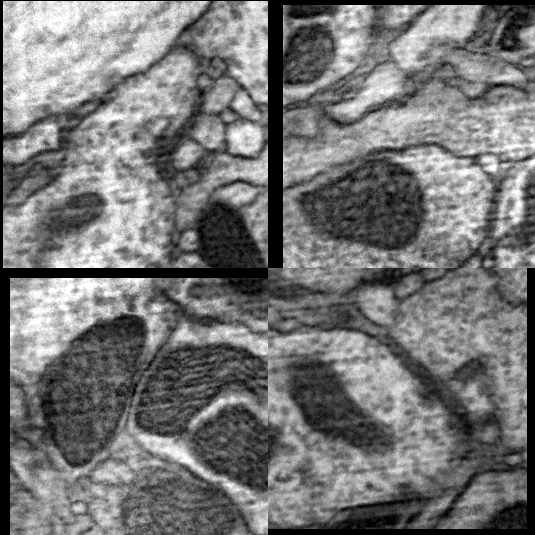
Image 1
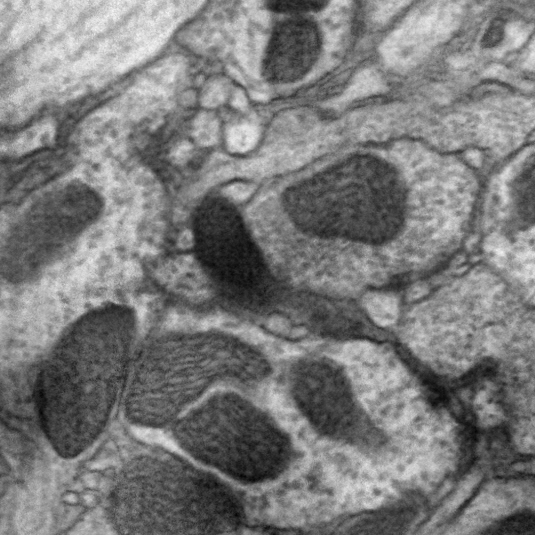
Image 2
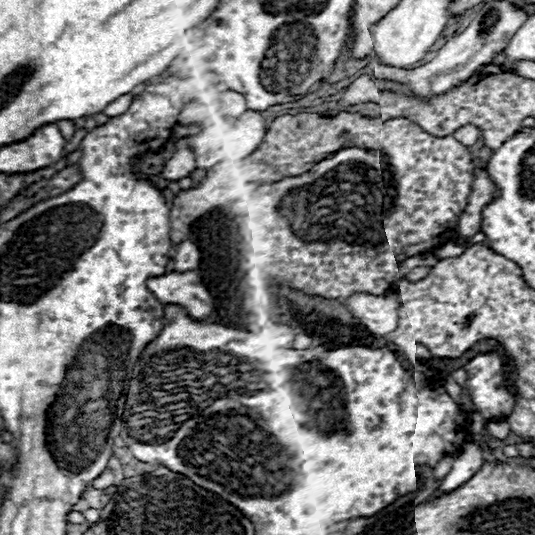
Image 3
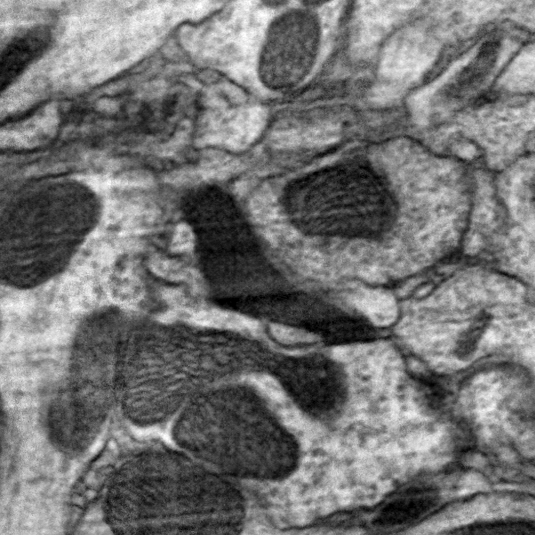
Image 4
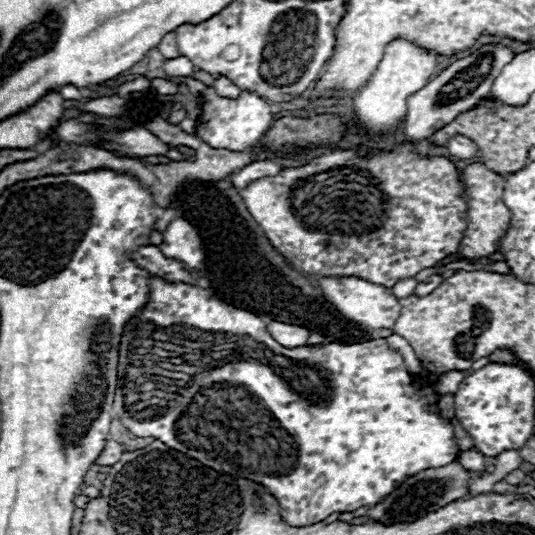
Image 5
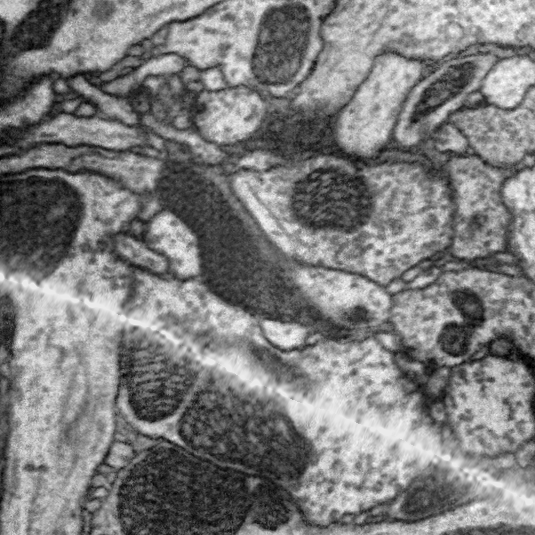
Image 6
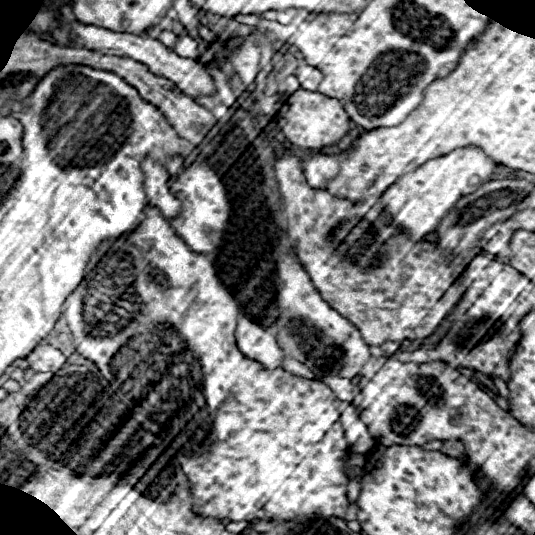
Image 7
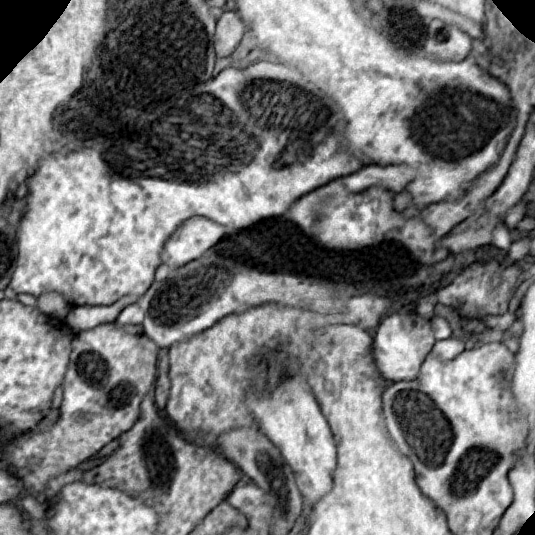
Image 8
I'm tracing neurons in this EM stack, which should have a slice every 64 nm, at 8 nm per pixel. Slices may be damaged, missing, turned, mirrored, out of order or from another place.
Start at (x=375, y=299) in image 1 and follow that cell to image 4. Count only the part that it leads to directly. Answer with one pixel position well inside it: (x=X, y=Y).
(x=378, y=306)

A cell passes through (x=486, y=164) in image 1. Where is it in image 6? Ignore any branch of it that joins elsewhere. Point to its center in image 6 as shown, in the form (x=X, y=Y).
(x=449, y=139)

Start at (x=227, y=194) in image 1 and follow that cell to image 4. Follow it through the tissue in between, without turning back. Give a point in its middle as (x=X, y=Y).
(x=242, y=186)

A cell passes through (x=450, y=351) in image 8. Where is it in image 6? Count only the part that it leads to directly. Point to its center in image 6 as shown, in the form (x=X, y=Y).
(x=212, y=80)

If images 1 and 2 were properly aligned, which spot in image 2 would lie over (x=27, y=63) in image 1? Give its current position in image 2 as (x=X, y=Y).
(x=24, y=62)

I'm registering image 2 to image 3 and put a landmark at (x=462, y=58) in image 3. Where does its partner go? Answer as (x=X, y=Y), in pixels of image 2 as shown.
(x=465, y=77)

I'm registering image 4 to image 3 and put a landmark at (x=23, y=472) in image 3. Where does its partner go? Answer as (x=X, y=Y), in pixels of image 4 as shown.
(x=20, y=453)

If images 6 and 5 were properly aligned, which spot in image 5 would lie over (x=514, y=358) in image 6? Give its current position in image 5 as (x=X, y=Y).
(x=522, y=361)

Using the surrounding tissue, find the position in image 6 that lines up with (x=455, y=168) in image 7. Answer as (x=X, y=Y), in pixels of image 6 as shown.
(x=381, y=90)

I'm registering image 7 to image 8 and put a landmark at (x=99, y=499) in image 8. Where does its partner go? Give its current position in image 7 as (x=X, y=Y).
(x=530, y=381)

